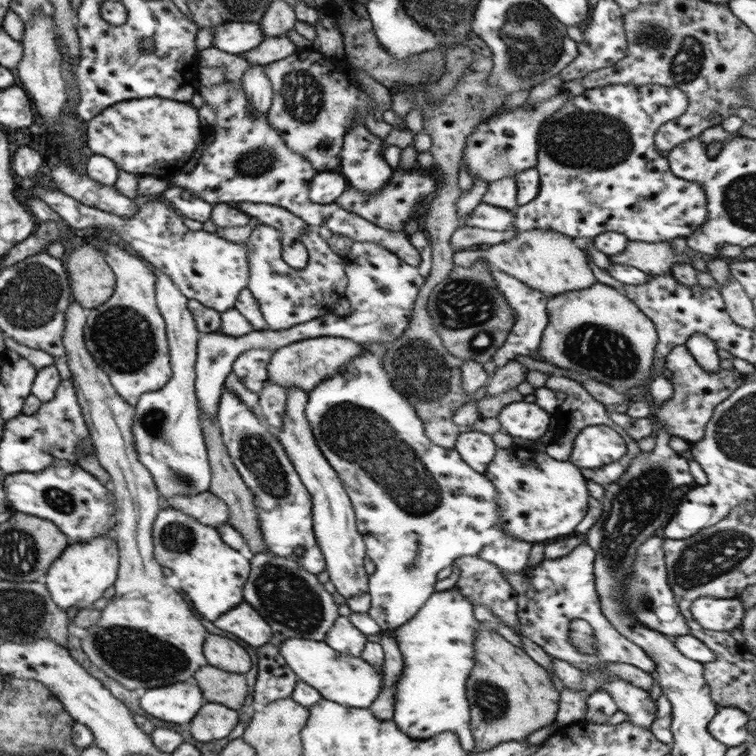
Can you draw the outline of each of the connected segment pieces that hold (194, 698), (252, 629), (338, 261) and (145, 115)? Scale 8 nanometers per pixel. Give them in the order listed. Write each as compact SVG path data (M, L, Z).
M172 684L166 688L145 690L140 706L146 713L164 722L186 724L204 704L204 696L196 684Z
M246 601L237 604L236 608L228 610L222 618L218 616L214 626L234 634L236 638L242 638L244 642L256 649L266 647L265 644L273 633L269 622L266 622L266 619L260 616L260 613L256 612L256 609Z
M264 224L258 225L248 238L249 281L247 289L254 295L267 328L286 330L297 324L332 315L338 301L346 296L348 279L344 259L335 254L311 225L302 231L300 242L308 250L307 265L300 270L288 266L282 258L282 233Z
M160 97L141 98L125 100L124 102L113 104L112 106L105 108L99 115L96 115L94 119L90 119L87 127L87 143L90 153L108 157L110 160L114 161L114 164L116 164L116 167L119 170L124 170L124 172L132 173L137 176L154 176L158 179L169 181L172 177L176 176L176 174L183 173L184 166L185 164L188 164L188 161L192 158L194 150L197 150L197 147L203 142L205 132L205 129L201 126L198 109L190 103L183 103L177 100L163 99Z

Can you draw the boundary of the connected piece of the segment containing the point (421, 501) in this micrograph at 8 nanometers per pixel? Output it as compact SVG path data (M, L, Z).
M364 351L355 356L339 373L333 374L331 377L322 379L316 387L309 392L309 399L306 403L305 415L312 427L316 444L320 448L320 452L324 454L324 458L332 465L337 472L341 483L344 485L345 491L348 493L349 499L355 510L357 520L357 529L363 536L365 542L366 554L373 560L375 570L369 576L369 593L371 596L371 607L368 614L376 621L382 630L394 630L402 624L407 623L419 610L424 606L428 597L436 590L437 583L436 574L448 566L452 566L456 559L461 556L477 556L482 560L493 562L496 567L501 568L503 572L511 572L516 574L520 572L529 561L530 551L533 543L516 540L511 534L506 534L501 530L497 518L497 504L495 501L496 489L487 476L483 473L472 470L463 460L455 449L447 450L434 444L425 433L425 428L420 417L416 414L415 408L408 402L408 399L398 392L392 386L391 376L384 368L383 361L380 357Z

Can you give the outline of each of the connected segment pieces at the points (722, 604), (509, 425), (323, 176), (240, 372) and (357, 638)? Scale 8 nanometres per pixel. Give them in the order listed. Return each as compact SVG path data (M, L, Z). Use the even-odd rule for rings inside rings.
M700 597L691 604L692 618L702 628L718 632L740 628L745 611L739 597L732 599Z
M516 401L507 404L497 416L501 424L502 433L524 440L536 440L546 434L553 415L536 403Z
M334 171L317 173L310 184L310 201L322 205L336 204L348 185L348 181L341 173Z
M251 348L234 361L233 372L250 392L259 393L262 390L268 378L267 366L273 353L272 350Z
M338 615L323 641L338 653L361 657L367 643L366 635L360 632L349 617Z

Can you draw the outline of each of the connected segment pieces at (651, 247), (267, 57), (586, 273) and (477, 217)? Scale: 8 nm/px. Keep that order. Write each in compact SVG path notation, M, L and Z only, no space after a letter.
M629 241L622 253L610 257L610 262L633 266L648 275L666 276L676 263L689 263L689 258L684 253L676 255L666 242Z
M286 35L281 37L265 37L265 39L252 50L237 54L250 64L270 64L284 57L290 56L298 49Z
M552 230L516 231L516 238L502 244L490 246L487 250L456 251L452 255L454 264L460 267L471 267L479 259L486 260L493 268L500 269L518 280L543 292L546 296L556 296L568 291L586 292L588 287L597 282L593 270L590 268L587 254L574 239L552 232Z
M481 203L468 217L464 226L499 232L515 231L514 216L508 210Z

